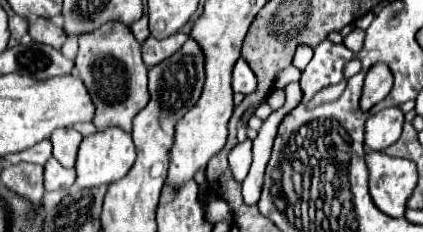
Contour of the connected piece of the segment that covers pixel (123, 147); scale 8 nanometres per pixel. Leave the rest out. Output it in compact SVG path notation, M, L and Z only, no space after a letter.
M108 127L104 131L96 131L94 135L88 135L82 139L80 149L78 149L78 159L76 159L76 187L86 189L86 187L98 187L106 183L114 183L122 179L132 163L136 159L132 135L118 129L118 127Z

